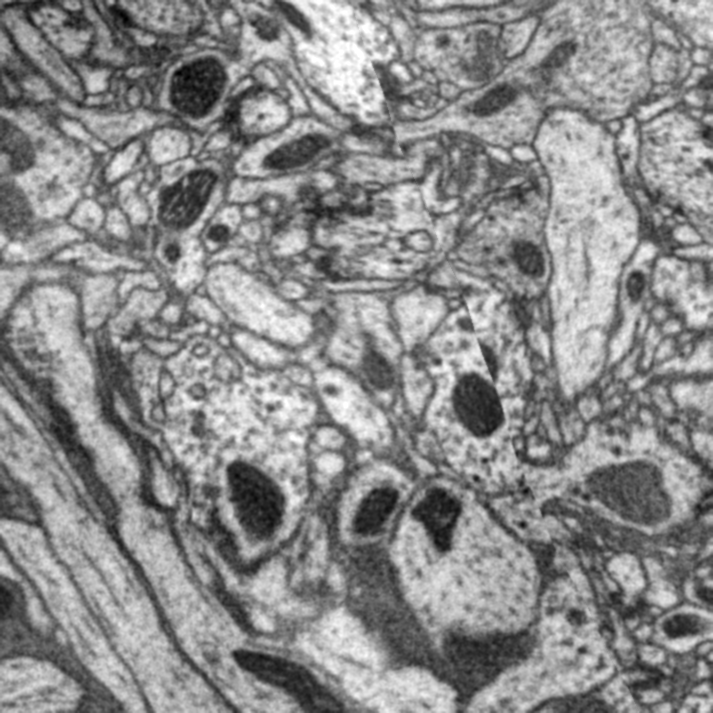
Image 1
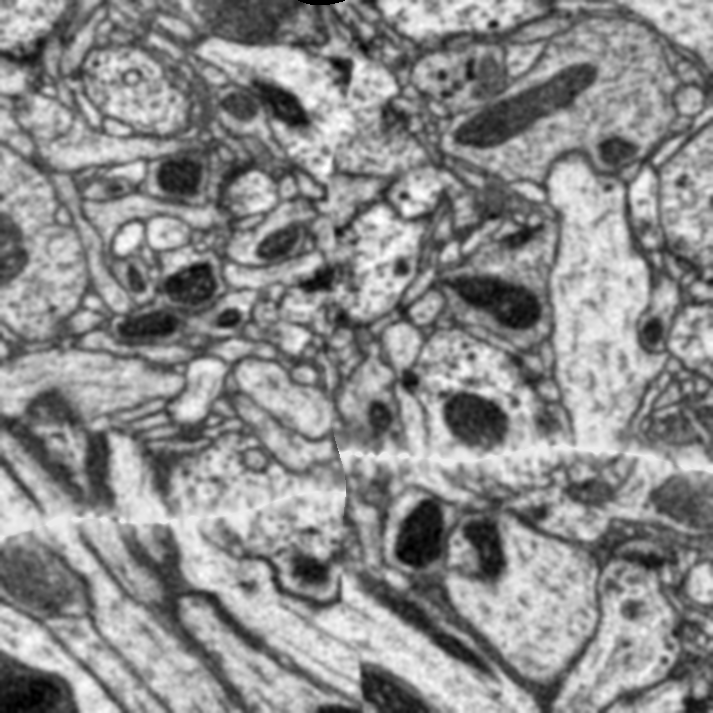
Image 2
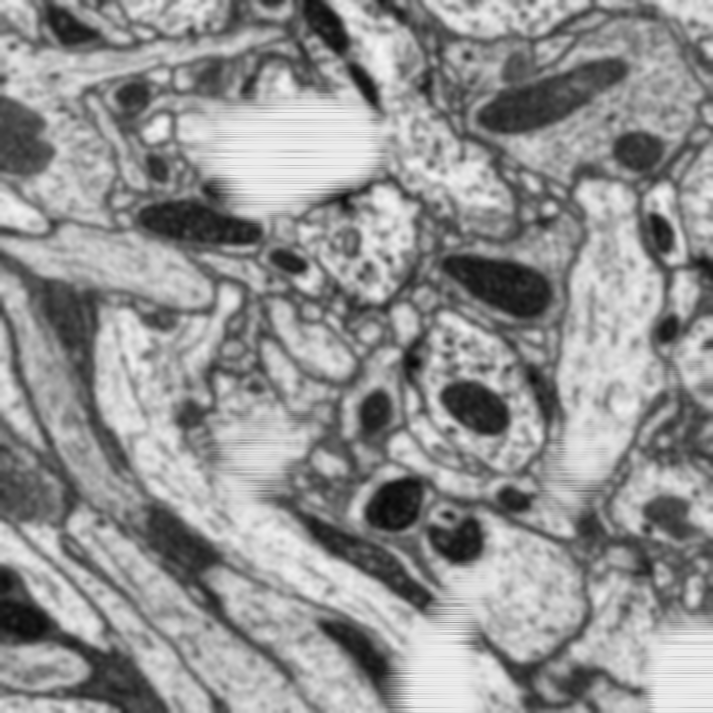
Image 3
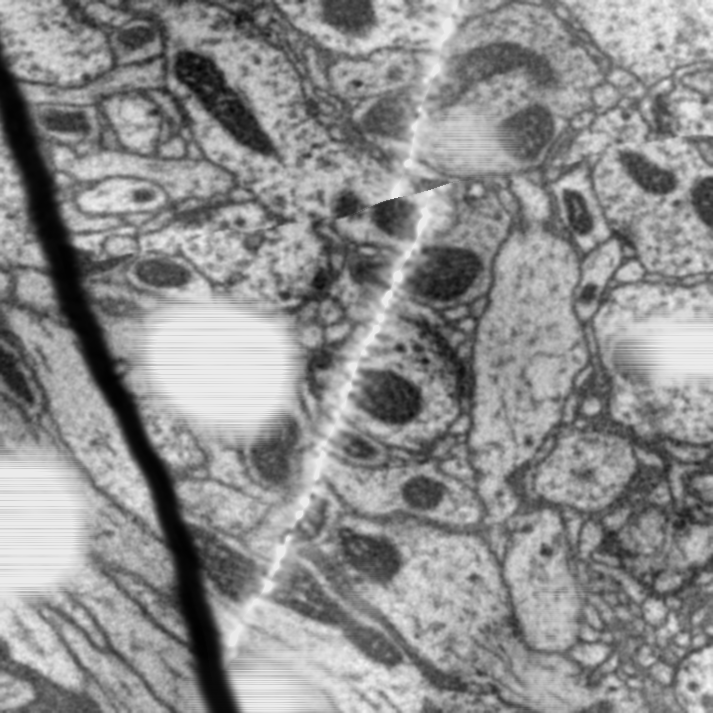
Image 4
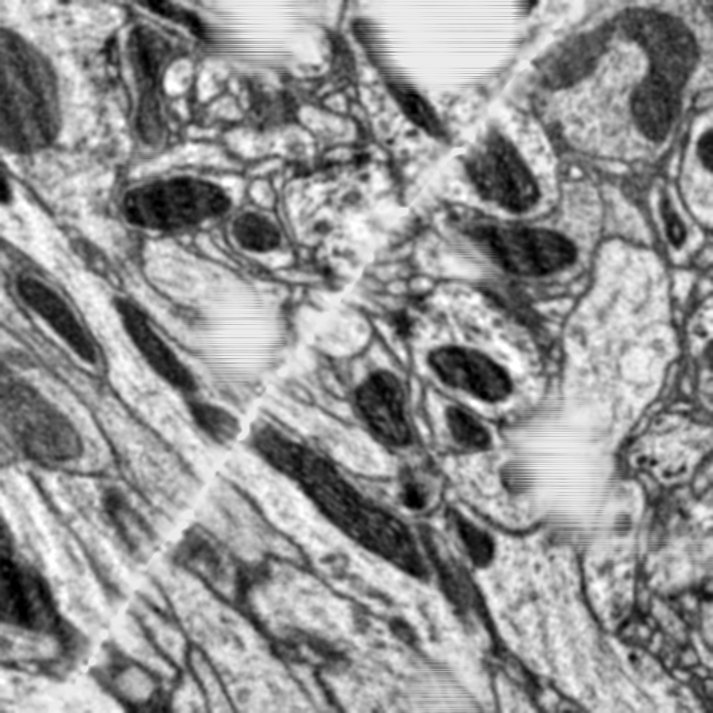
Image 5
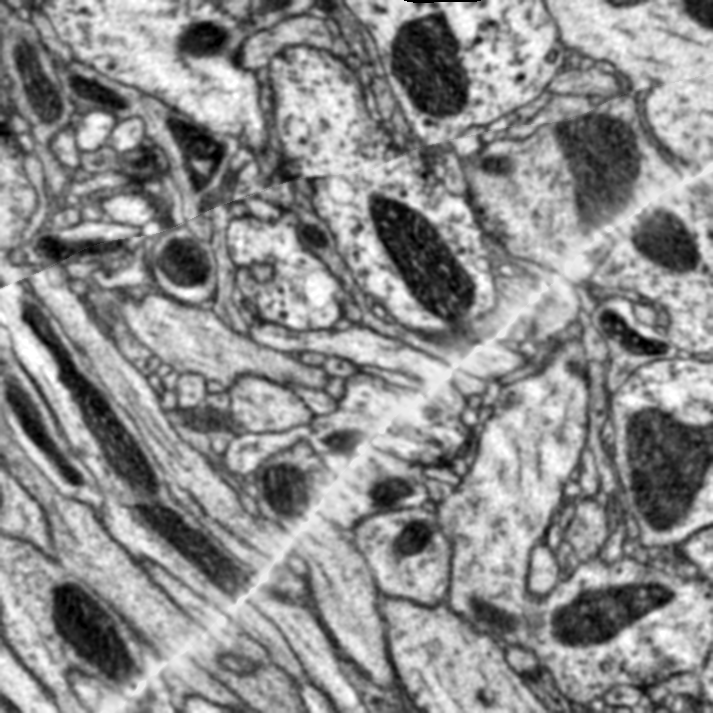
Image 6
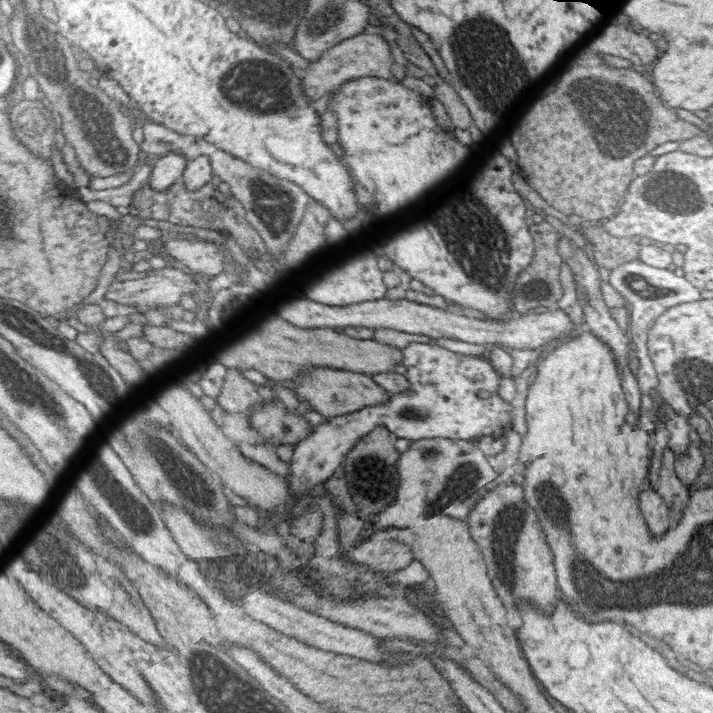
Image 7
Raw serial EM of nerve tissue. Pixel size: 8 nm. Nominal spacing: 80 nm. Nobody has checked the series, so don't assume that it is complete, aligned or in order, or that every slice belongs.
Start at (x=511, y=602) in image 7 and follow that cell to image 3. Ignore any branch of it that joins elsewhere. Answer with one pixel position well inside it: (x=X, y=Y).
(x=521, y=499)

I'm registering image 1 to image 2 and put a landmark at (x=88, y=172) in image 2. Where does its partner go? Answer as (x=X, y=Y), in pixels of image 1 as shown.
(x=105, y=85)

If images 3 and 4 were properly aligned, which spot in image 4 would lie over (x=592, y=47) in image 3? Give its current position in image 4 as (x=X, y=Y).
(x=476, y=32)

